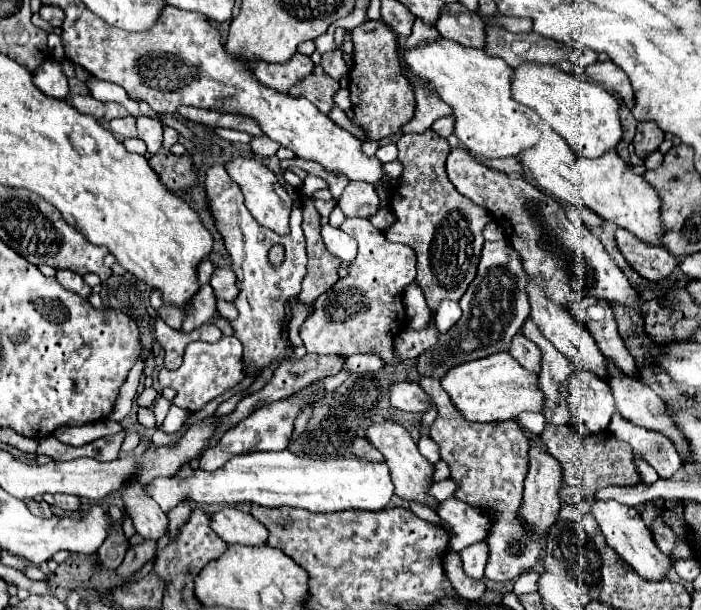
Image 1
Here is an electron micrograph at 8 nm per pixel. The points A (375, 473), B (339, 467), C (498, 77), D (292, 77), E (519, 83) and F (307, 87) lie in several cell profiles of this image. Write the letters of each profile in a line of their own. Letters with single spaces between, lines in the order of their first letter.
A B
C
D
E
F

